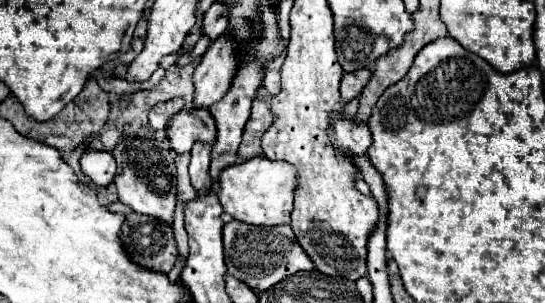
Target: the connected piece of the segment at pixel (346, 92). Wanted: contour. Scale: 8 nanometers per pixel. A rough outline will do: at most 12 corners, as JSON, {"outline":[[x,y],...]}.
{"outline":[[368,68],[342,76],[340,94],[344,102],[356,98],[368,84]]}

